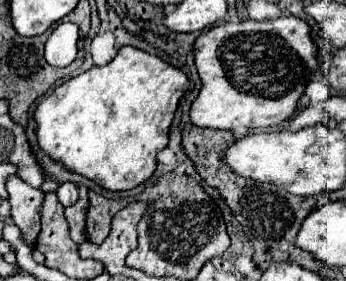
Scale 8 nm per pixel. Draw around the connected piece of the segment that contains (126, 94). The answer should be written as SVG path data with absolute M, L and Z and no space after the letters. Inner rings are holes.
M123 47L117 57L105 67L93 67L59 85L35 109L39 147L67 171L79 173L95 181L107 191L127 191L147 181L157 167L157 153L167 147L169 127L181 95L189 89L189 79L183 71L167 65L155 55L135 47Z

